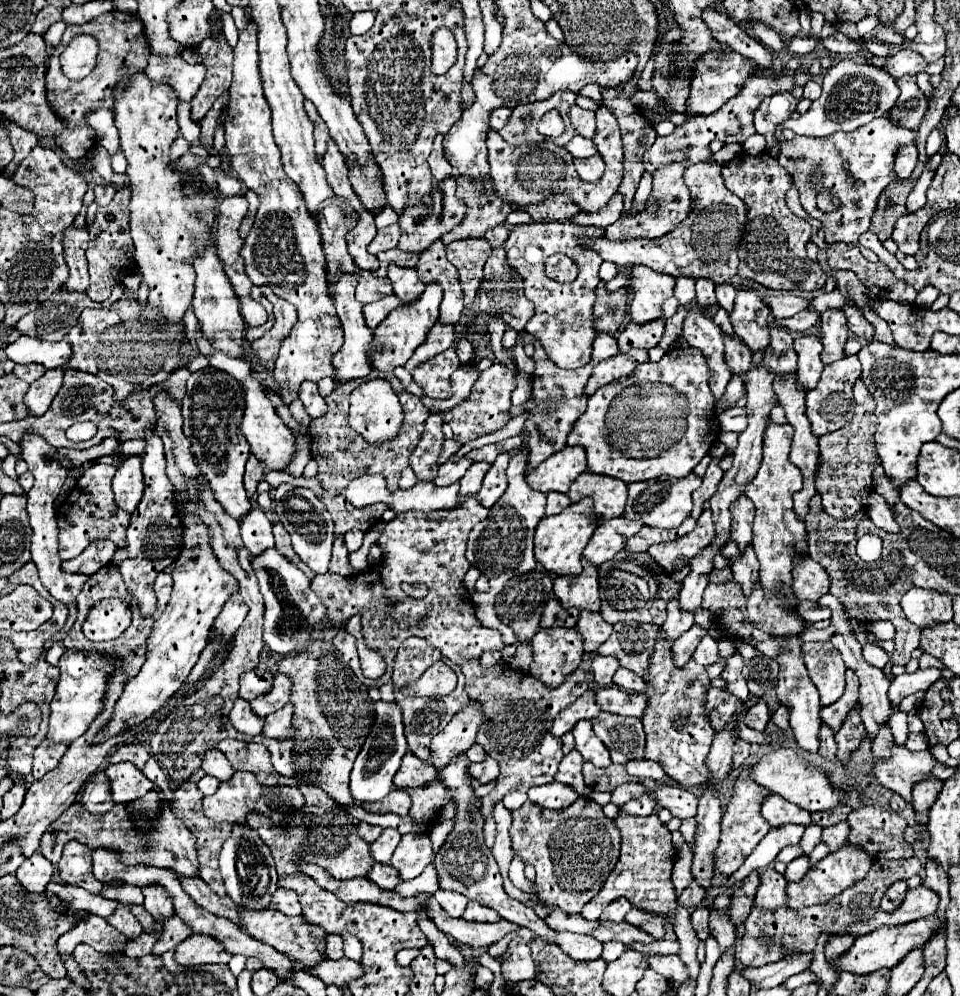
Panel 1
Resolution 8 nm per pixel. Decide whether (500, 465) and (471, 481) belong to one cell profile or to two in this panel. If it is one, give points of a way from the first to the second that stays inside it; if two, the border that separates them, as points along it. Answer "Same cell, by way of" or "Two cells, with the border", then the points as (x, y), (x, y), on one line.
Two cells, with the border (475, 497), (482, 487), (483, 479), (489, 468), (491, 468), (491, 464)

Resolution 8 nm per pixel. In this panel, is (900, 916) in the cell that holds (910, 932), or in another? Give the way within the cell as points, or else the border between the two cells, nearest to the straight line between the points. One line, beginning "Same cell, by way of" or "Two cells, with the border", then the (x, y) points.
Two cells, with the border (854, 938), (869, 934), (879, 927), (896, 927), (897, 925), (905, 925), (905, 923), (911, 923), (911, 921), (917, 921), (917, 919), (934, 915)

